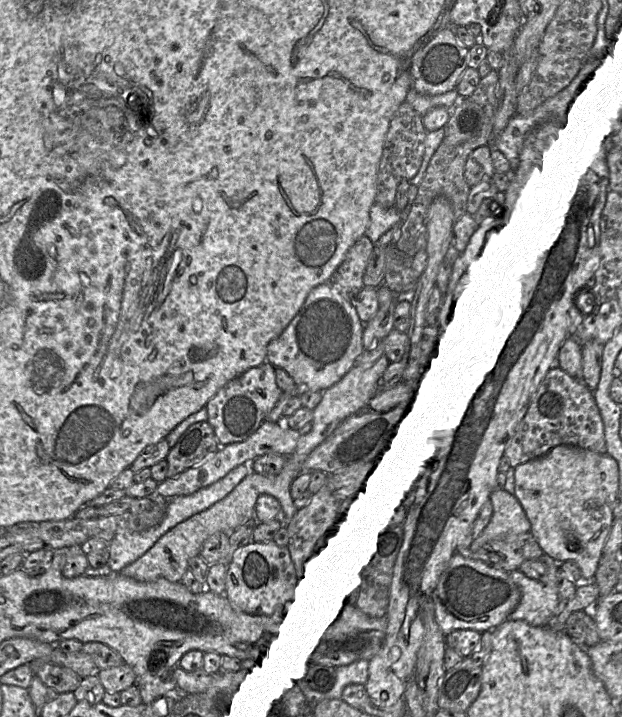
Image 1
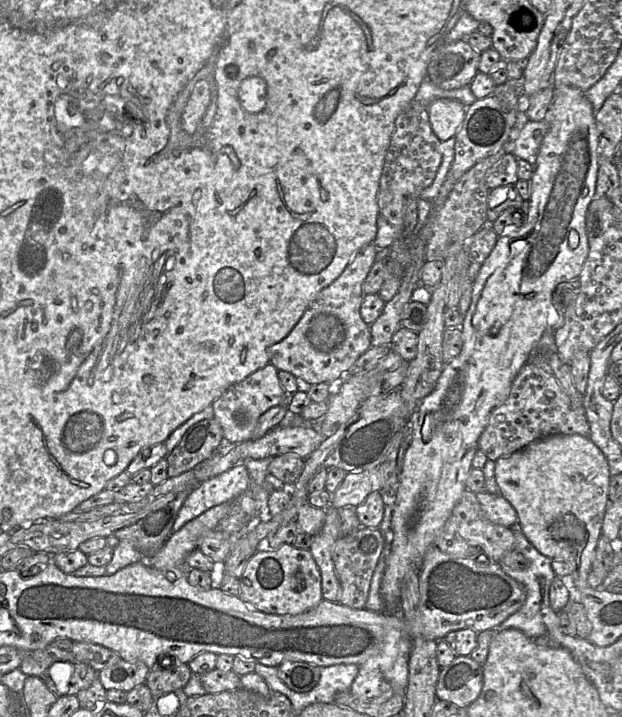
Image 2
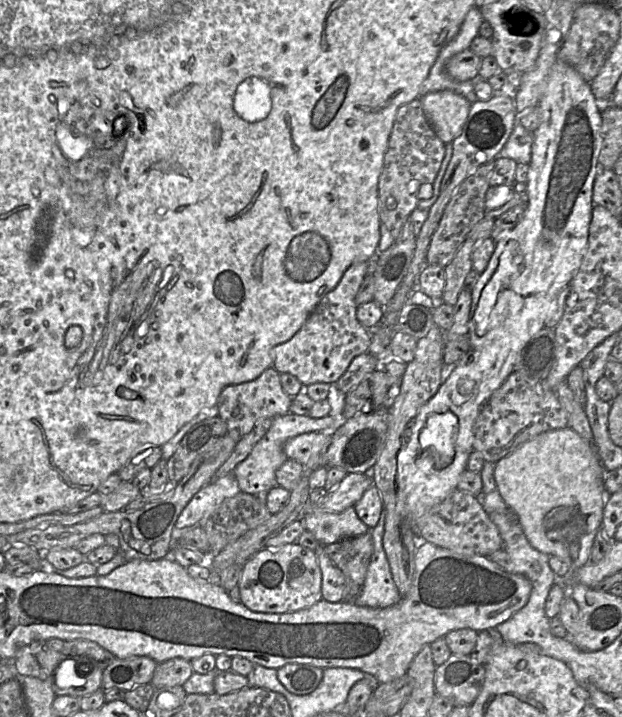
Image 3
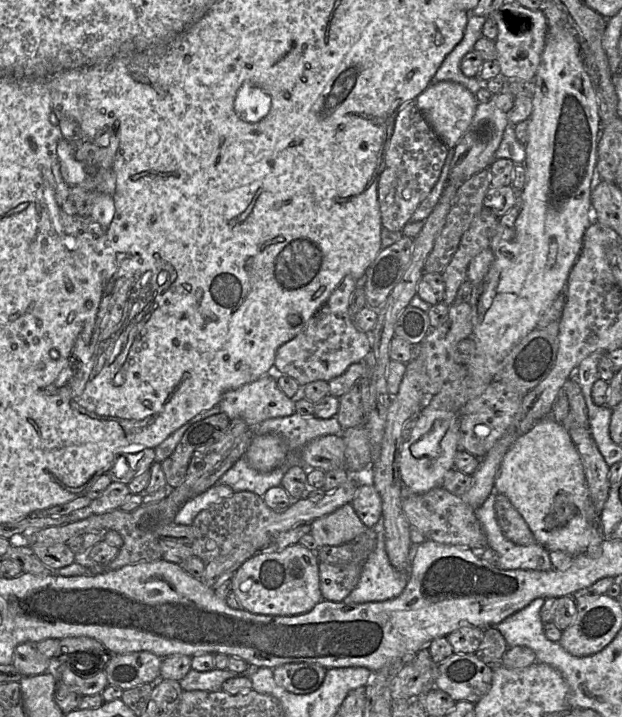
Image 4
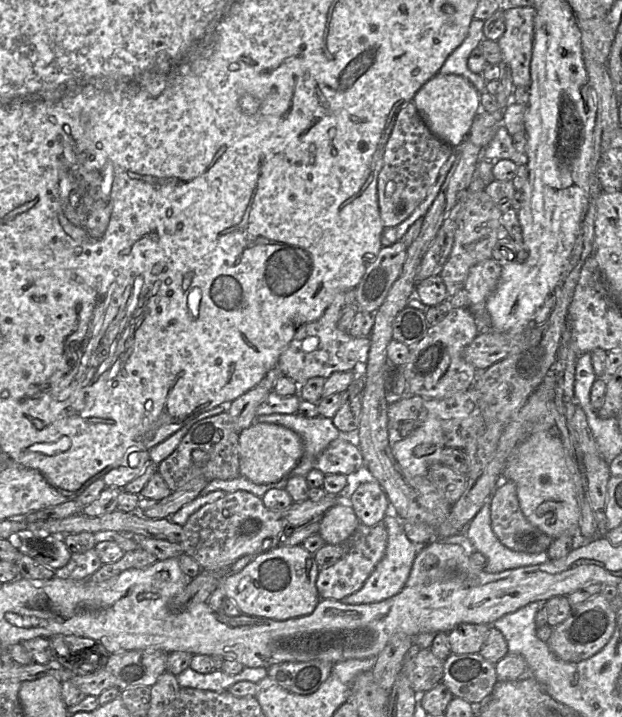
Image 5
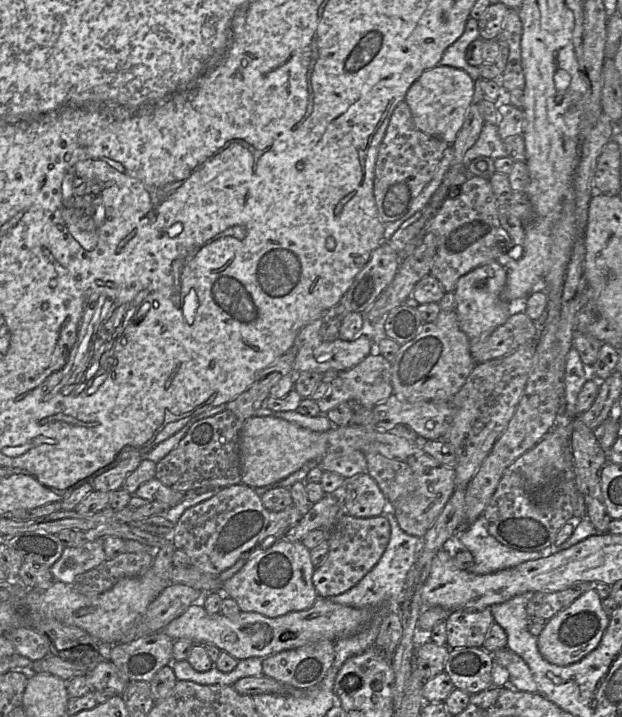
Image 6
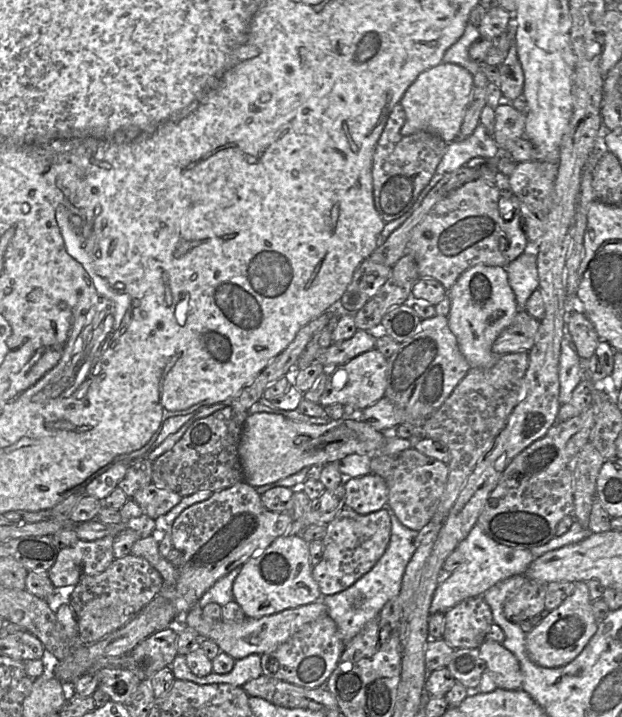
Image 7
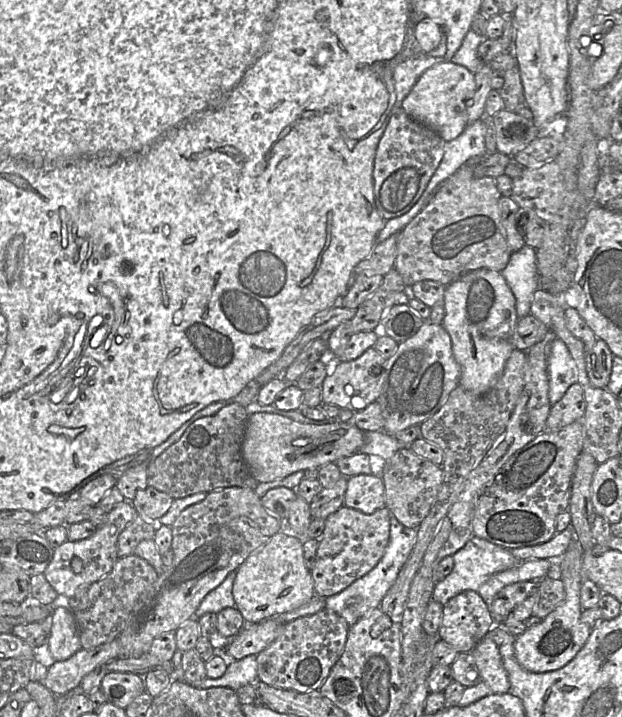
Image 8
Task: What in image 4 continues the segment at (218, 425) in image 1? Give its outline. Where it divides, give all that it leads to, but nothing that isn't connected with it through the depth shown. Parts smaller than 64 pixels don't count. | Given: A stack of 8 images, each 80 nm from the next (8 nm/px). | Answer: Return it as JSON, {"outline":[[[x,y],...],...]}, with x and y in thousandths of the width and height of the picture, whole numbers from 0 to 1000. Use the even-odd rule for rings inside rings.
{"outline":[[[442,520],[362,547],[349,565],[370,586],[386,583],[399,596],[476,575],[474,556],[465,555],[449,541]]]}

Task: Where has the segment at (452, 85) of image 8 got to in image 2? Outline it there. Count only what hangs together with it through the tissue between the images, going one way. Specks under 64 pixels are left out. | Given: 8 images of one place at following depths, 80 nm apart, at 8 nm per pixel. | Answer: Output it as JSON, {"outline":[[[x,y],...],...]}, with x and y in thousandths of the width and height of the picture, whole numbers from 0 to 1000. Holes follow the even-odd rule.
{"outline":[[[707,137],[686,149],[695,183],[707,197],[730,191],[749,159],[749,151],[728,138]]]}

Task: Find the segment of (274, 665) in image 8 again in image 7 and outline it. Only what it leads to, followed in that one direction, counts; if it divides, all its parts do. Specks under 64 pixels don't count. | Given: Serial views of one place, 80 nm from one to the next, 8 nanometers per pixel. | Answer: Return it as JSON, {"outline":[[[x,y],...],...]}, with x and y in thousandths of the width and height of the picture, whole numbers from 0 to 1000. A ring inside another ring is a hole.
{"outline":[[[526,856],[487,872],[441,908],[420,914],[421,941],[486,960],[521,960],[556,902],[542,872]]]}

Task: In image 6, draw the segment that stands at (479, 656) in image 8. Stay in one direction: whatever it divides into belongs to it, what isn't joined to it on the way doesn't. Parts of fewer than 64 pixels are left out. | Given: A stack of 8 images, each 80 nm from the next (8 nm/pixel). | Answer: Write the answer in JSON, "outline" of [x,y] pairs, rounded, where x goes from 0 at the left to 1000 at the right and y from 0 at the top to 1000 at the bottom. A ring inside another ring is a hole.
{"outline":[[[812,902],[789,911],[793,923],[810,929],[818,937],[817,957],[831,964],[863,965],[863,955],[844,922]]]}

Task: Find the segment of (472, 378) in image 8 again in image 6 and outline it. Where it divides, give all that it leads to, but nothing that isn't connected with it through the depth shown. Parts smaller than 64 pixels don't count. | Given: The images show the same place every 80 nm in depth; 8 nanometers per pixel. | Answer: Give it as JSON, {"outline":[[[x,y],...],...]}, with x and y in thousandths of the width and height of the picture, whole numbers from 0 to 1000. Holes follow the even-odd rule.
{"outline":[[[796,364],[770,371],[735,391],[728,407],[733,418],[732,435],[736,453],[756,478],[810,453],[820,442],[818,424],[809,416],[814,388],[815,375]]]}

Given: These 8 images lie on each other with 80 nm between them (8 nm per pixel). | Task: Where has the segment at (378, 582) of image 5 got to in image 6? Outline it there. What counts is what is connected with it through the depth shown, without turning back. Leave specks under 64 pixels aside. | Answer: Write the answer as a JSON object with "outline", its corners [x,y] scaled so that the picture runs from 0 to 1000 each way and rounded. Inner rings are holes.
{"outline":[[[625,702],[619,720],[629,738],[619,770],[608,785],[569,819],[550,828],[527,834],[537,841],[569,848],[605,847],[619,844],[627,838],[637,838],[646,826],[654,801],[666,787],[672,766],[677,762],[677,750],[658,746],[643,736],[632,717],[629,702]]]}

